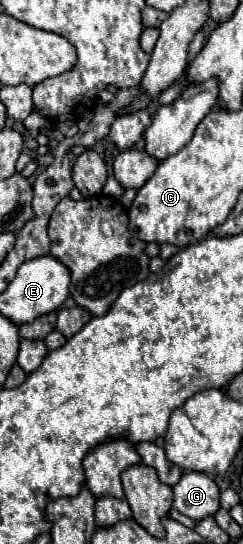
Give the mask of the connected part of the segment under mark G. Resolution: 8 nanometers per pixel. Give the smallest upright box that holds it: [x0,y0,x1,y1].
[173,471,219,521]

